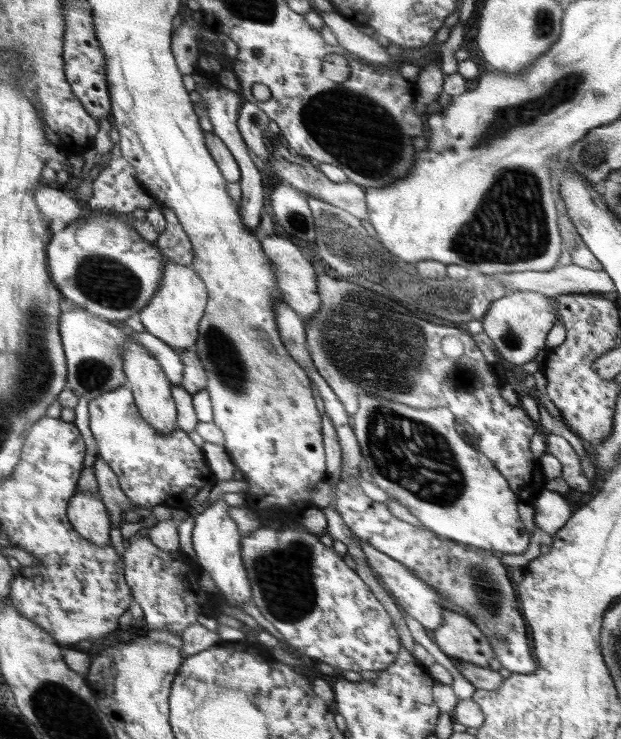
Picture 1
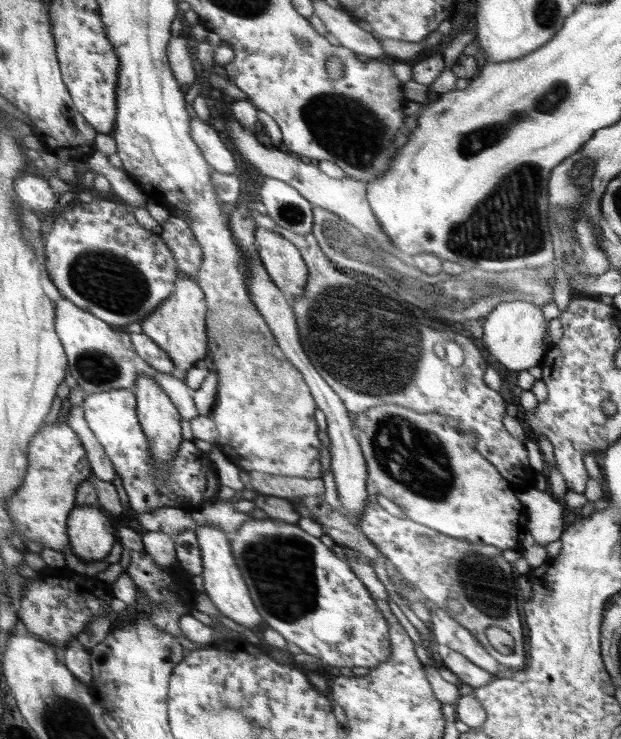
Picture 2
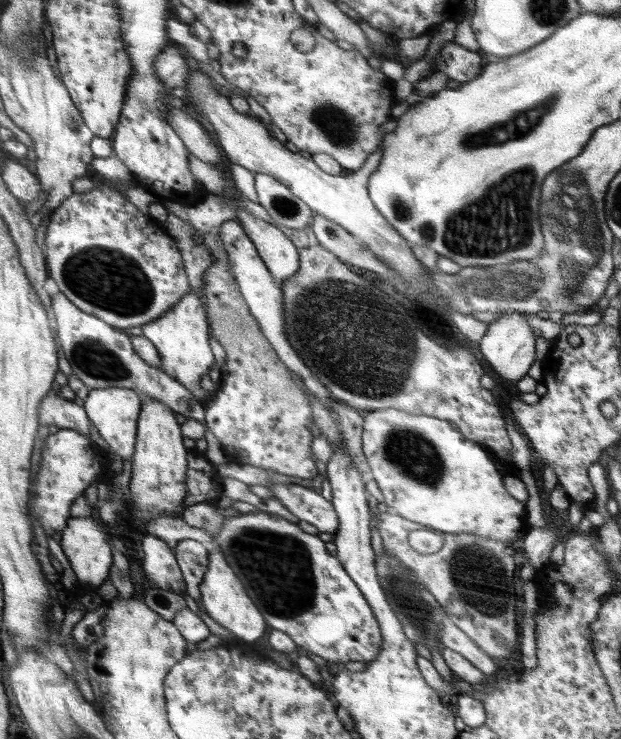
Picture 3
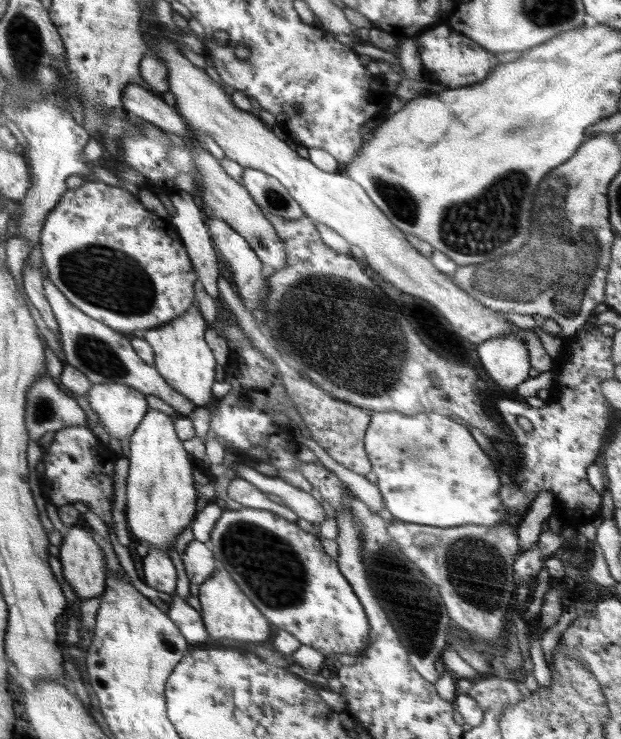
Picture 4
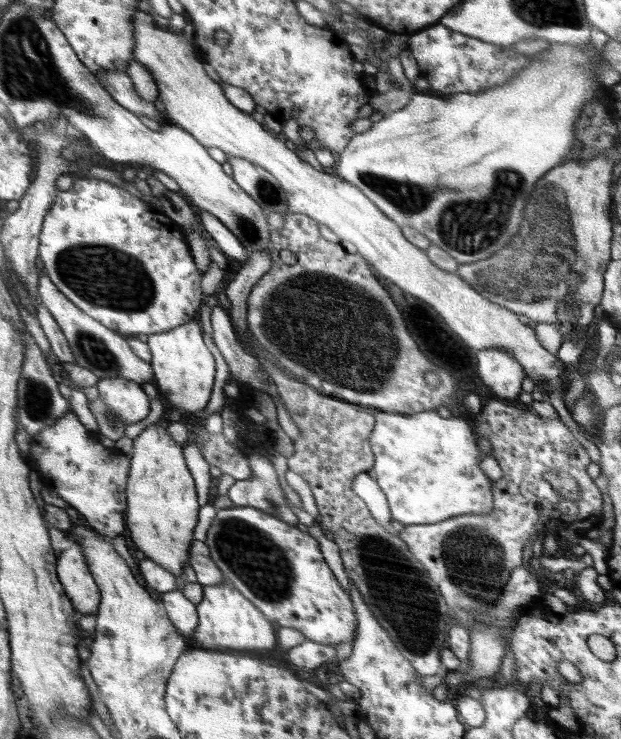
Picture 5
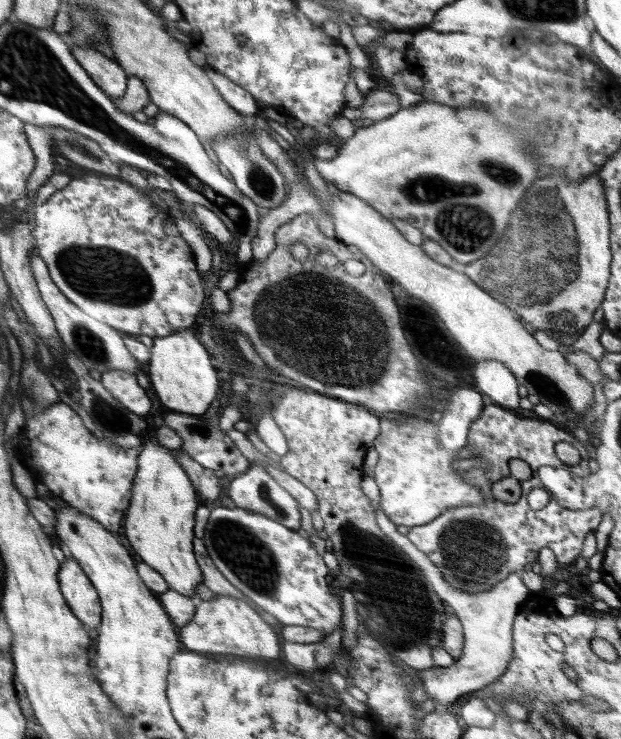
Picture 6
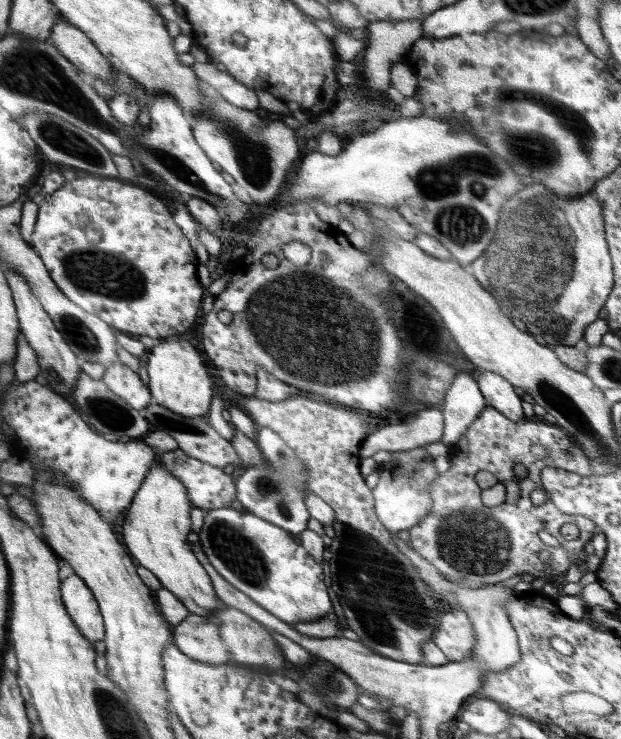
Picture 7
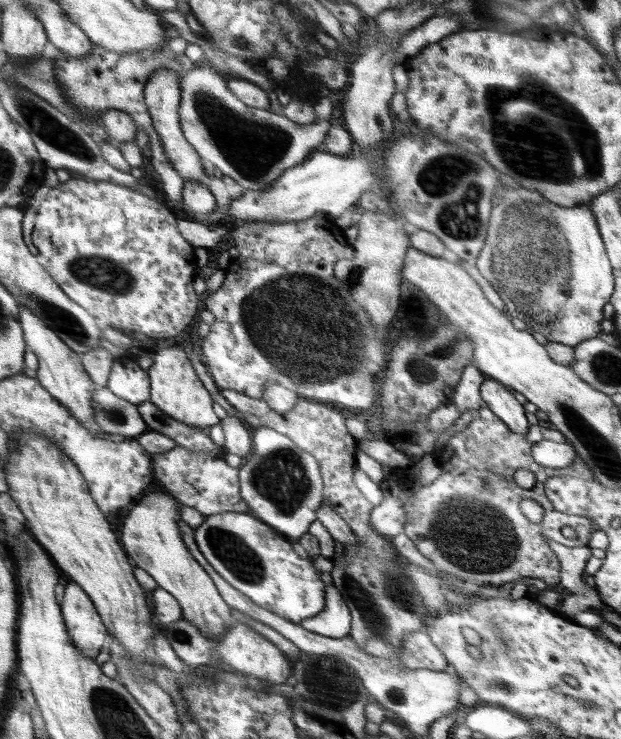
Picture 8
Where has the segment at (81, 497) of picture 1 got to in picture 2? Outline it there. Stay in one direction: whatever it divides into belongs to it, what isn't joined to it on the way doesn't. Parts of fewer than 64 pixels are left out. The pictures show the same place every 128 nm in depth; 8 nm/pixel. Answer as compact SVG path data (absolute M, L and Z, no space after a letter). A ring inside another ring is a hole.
M76 503L68 528L73 554L88 563L104 560L116 542L110 516L98 504Z

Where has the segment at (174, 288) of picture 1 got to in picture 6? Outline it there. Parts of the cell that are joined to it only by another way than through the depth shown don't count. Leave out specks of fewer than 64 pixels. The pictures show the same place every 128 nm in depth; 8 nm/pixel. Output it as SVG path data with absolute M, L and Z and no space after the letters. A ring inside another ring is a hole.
M188 329L153 340L148 374L150 386L164 409L187 415L203 415L217 404L220 380L216 368L212 366L204 345Z

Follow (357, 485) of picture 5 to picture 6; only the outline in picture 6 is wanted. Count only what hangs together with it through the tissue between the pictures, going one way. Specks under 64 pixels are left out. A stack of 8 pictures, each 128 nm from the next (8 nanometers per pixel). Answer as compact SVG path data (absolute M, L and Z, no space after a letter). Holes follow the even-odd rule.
M363 475L361 489L368 498L370 498L375 508L377 525L380 530L396 543L406 556L410 557L420 568L424 577L428 576L428 582L432 590L453 608L452 613L463 626L463 635L465 643L461 654L456 658L456 662L450 666L434 666L429 669L414 669L418 678L420 678L426 698L435 700L439 704L437 708L450 708L460 696L480 690L494 682L499 676L502 676L508 668L509 662L513 659L513 622L521 608L524 608L526 596L531 594L526 585L522 583L522 577L519 572L512 573L504 580L501 580L496 586L492 586L486 592L460 592L452 588L444 577L440 576L440 570L432 564L429 558L424 556L422 551L416 548L416 545L406 536L402 535L397 529L397 524L390 520L379 507L381 493L379 486L371 476Z

